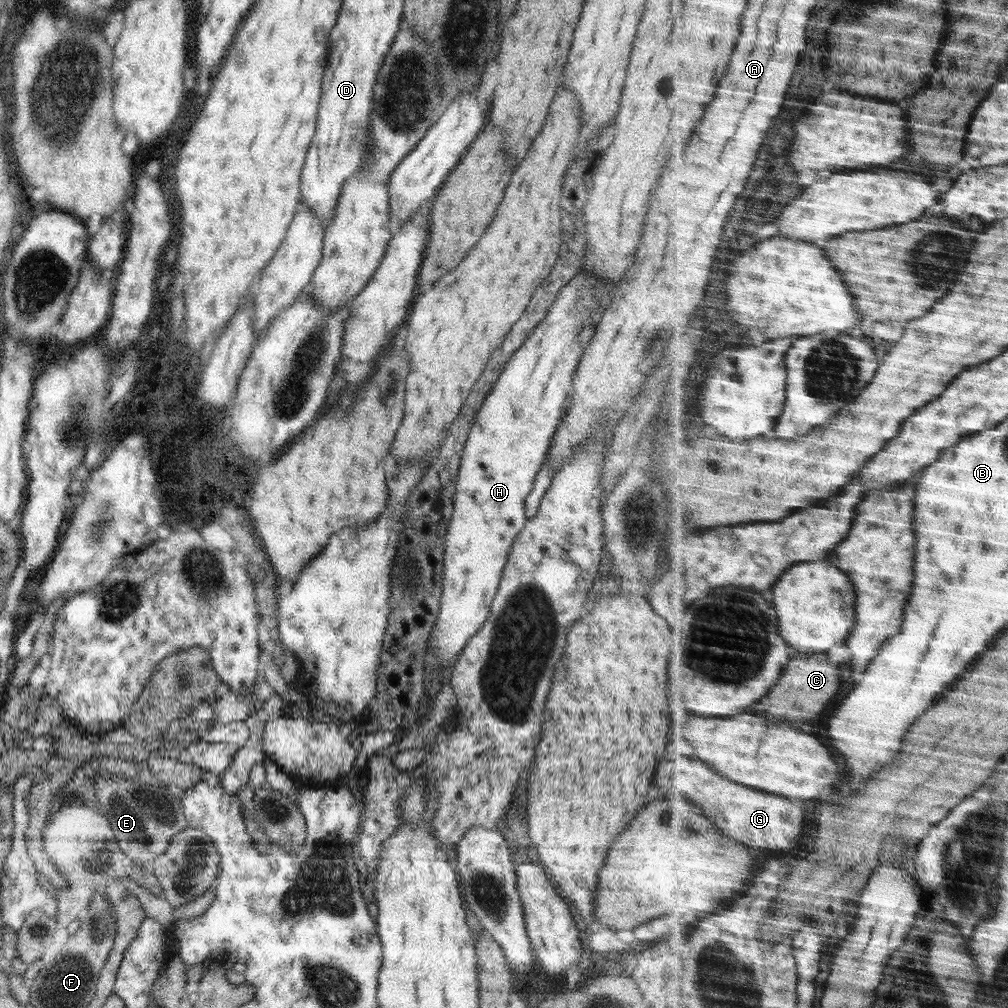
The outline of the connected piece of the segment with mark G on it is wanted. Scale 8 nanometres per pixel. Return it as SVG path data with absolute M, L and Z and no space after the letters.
M664 754L664 758L660 760L658 768L654 773L653 784L655 791L653 796L662 796L669 798L687 798L694 804L697 804L705 815L714 823L718 828L732 838L738 838L740 842L754 846L754 848L770 848L772 850L779 849L789 852L791 848L796 846L796 842L802 838L804 834L804 824L806 824L806 814L804 814L803 800L788 800L784 796L778 794L764 794L758 792L750 786L732 782L720 774L716 774L712 767L702 760L694 760L688 756L676 756L676 754Z

